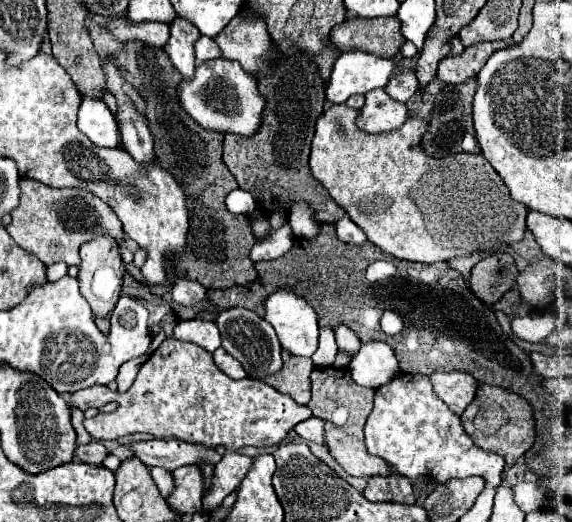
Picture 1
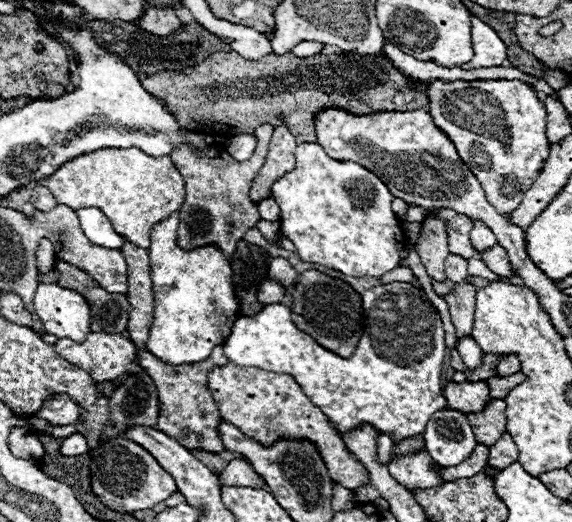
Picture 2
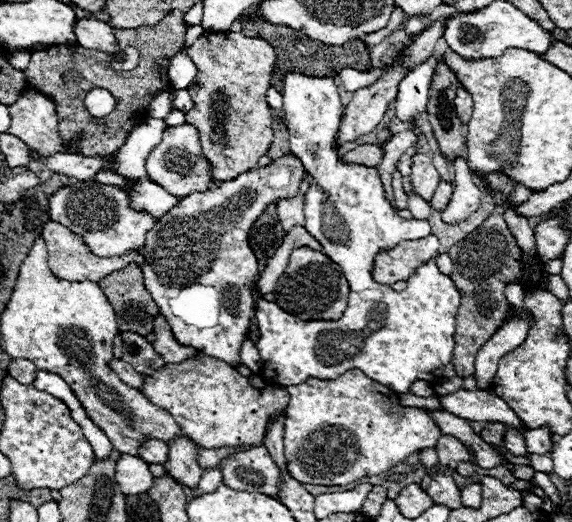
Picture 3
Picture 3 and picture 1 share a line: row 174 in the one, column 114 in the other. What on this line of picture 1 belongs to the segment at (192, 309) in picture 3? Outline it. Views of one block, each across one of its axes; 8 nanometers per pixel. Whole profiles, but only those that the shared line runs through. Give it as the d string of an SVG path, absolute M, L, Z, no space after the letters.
M100 236L94 238L80 248L80 272L78 272L78 284L80 284L80 294L86 298L90 304L94 316L108 316L108 312L114 310L118 298L120 298L120 286L122 286L122 276L124 276L124 262L120 256L120 244L110 238L110 236Z

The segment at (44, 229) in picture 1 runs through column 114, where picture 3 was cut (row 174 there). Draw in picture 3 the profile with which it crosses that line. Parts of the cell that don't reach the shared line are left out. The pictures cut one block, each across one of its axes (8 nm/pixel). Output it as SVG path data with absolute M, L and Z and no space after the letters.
M204 32L188 50L192 62L198 68L194 82L188 92L194 100L194 108L186 112L186 122L196 126L200 132L200 144L204 156L214 164L216 180L232 180L238 174L256 168L258 160L268 152L274 134L272 134L272 116L266 102L266 90L270 86L276 54L274 48L262 38L250 38L242 32Z

